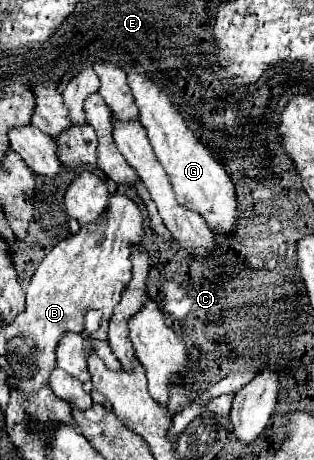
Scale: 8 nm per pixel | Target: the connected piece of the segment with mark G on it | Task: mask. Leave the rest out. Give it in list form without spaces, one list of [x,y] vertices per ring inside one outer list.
[[[128,70],[128,86],[136,98],[140,122],[146,128],[156,158],[164,166],[170,184],[174,186],[178,202],[182,202],[182,206],[186,206],[188,210],[202,214],[210,230],[218,236],[232,236],[238,228],[238,198],[232,178],[226,174],[222,164],[214,156],[210,156],[210,152],[196,140],[178,110],[170,104],[168,96],[154,82]]]

